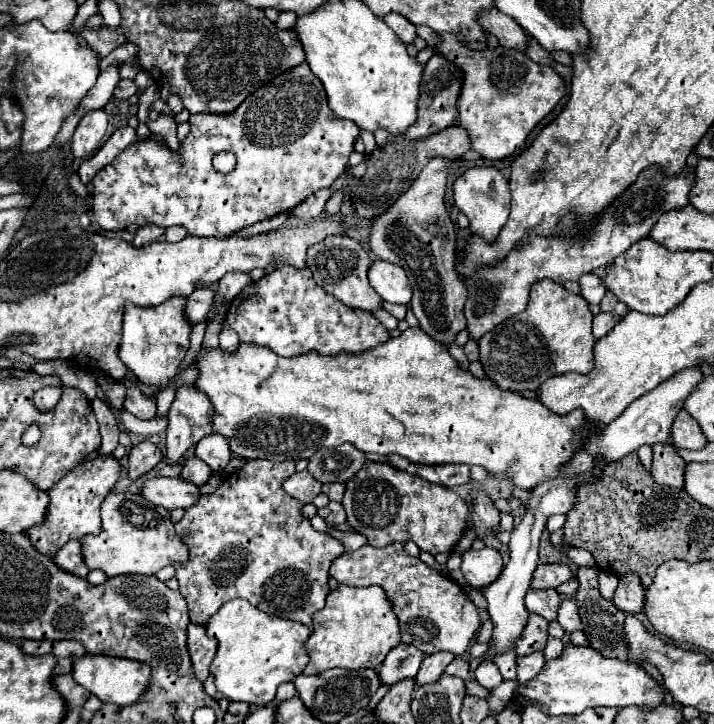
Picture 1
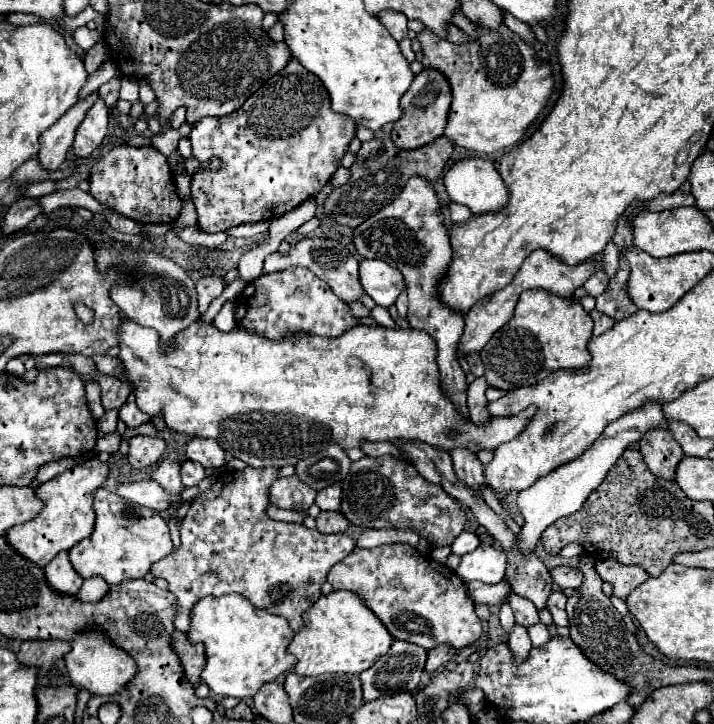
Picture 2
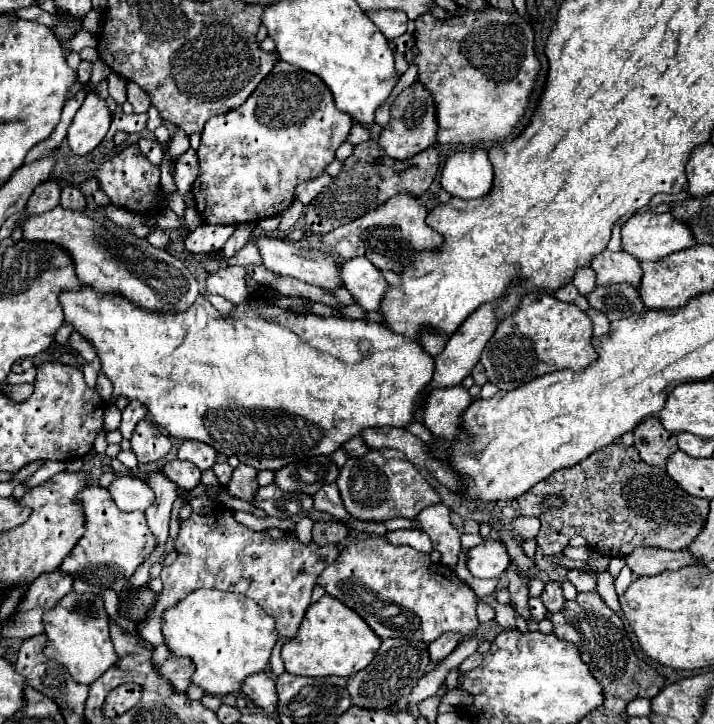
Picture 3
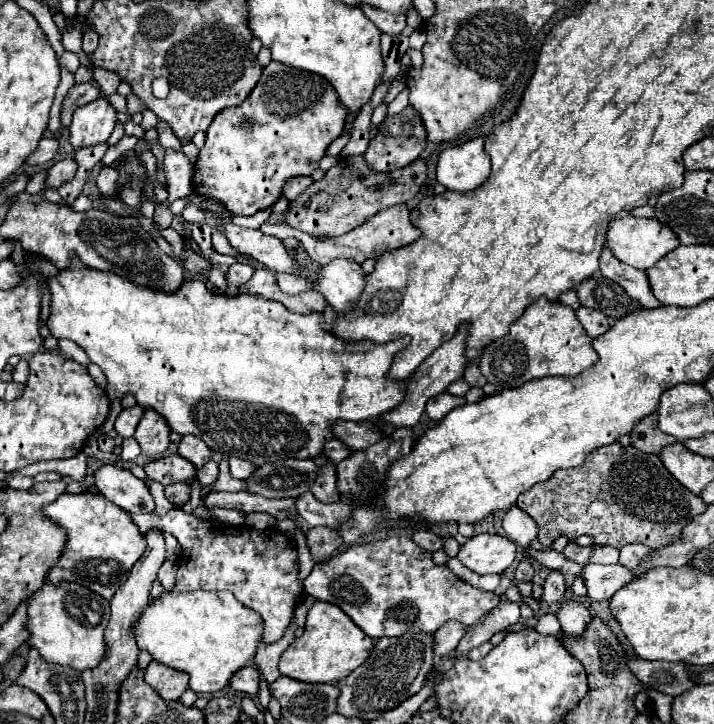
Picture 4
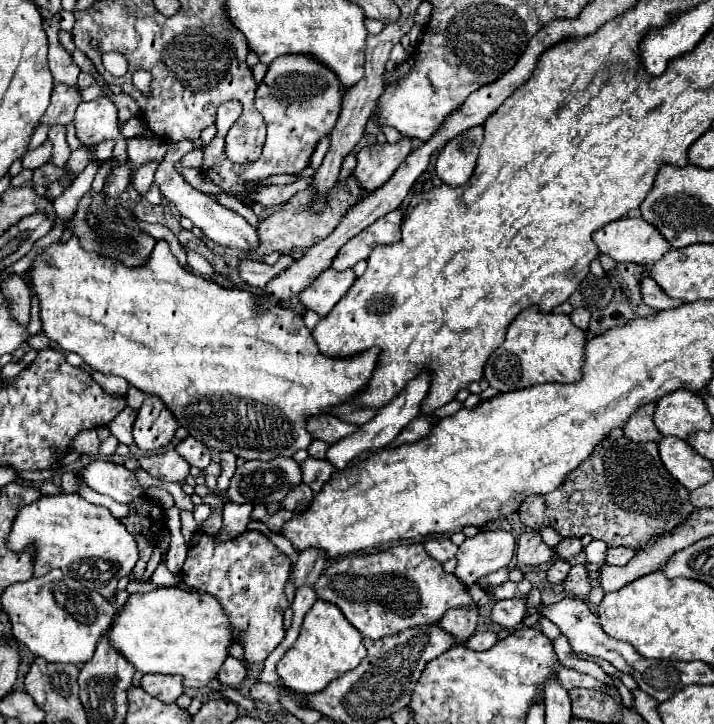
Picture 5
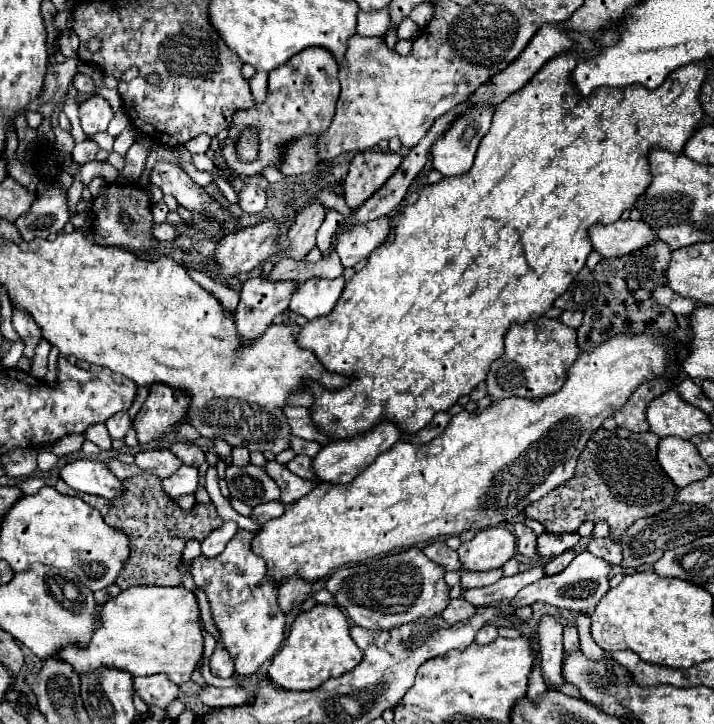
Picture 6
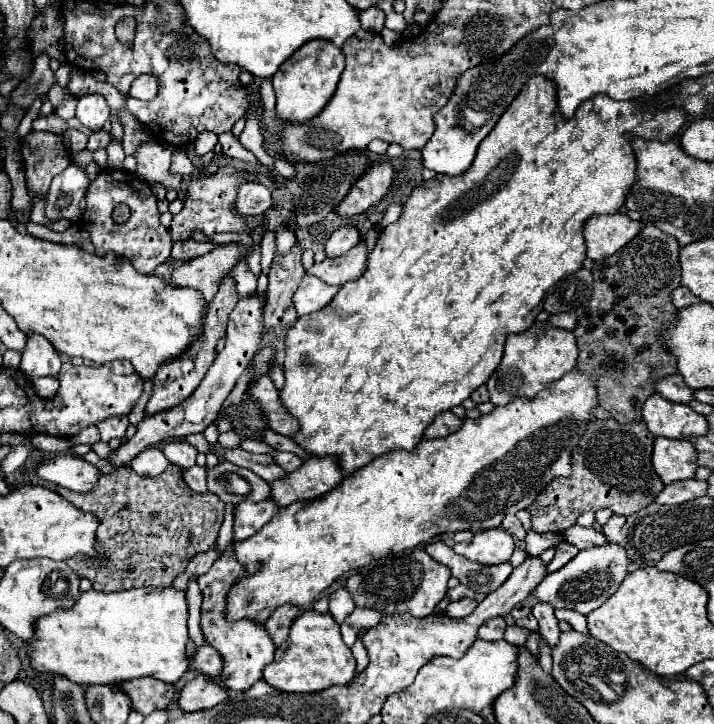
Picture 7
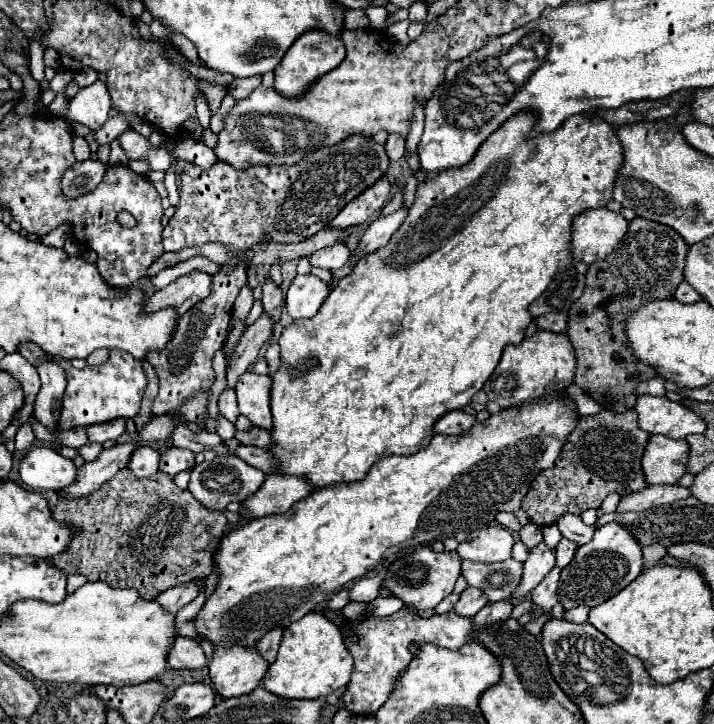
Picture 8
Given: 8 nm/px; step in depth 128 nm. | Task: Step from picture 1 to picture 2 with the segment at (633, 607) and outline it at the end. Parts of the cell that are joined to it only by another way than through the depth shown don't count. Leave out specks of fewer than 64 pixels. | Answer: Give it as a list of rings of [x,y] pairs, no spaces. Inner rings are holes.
[[[598,562],[596,564],[596,572],[614,586],[612,596],[620,598],[626,602],[626,598],[630,596],[630,592],[634,588],[638,588],[646,578],[646,570],[640,566],[624,566],[618,562]]]

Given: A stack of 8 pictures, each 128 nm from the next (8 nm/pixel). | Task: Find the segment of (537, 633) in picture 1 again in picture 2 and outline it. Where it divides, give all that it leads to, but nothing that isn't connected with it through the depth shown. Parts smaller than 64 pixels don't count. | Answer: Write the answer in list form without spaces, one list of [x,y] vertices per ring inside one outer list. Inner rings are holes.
[[[512,594],[512,598],[508,600],[508,604],[510,604],[510,608],[514,610],[516,624],[530,628],[530,626],[534,626],[534,624],[540,622],[538,610],[536,610],[536,606],[532,606],[532,602],[528,602],[528,600],[524,600],[524,598]]]

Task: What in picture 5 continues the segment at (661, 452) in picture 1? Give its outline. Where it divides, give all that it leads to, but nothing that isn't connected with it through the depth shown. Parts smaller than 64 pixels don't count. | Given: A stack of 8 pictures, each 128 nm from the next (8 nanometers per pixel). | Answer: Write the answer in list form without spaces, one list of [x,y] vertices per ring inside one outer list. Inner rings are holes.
[[[648,404],[648,406],[642,406],[640,410],[636,410],[636,414],[632,414],[632,418],[624,426],[624,436],[630,438],[632,442],[658,442],[662,438],[662,434],[658,432],[658,428],[652,422],[654,408],[656,406]]]

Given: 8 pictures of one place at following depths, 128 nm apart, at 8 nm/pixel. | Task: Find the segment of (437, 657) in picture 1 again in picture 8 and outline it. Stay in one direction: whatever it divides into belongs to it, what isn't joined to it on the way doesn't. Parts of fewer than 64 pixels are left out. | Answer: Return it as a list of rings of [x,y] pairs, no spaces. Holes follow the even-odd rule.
[[[466,588],[460,596],[460,600],[456,602],[454,606],[454,612],[460,614],[460,616],[466,616],[466,618],[472,618],[478,610],[482,610],[486,606],[488,598],[482,590],[478,588]]]

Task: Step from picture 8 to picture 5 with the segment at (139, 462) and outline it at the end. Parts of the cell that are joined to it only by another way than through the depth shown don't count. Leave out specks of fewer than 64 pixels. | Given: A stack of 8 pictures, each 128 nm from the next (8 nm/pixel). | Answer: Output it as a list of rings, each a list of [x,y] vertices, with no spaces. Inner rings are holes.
[[[164,452],[154,456],[144,456],[138,460],[140,468],[164,482],[182,482],[190,474],[190,464],[178,452]]]

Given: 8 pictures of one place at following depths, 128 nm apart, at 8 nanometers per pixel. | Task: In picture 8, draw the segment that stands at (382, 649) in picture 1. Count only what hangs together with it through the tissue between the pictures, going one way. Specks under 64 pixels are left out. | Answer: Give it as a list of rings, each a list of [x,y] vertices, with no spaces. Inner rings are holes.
[[[308,612],[284,630],[278,656],[262,678],[262,686],[282,698],[326,698],[350,682],[352,670],[354,658],[344,644],[340,628],[324,614]]]

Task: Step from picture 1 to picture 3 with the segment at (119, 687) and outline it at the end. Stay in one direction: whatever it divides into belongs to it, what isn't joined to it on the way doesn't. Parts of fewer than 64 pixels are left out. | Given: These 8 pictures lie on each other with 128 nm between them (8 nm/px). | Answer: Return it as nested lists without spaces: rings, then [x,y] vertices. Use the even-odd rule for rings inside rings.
[[[66,594],[54,610],[44,614],[44,628],[48,634],[46,652],[64,664],[78,684],[94,684],[120,658],[112,646],[108,632],[108,614],[98,594]]]

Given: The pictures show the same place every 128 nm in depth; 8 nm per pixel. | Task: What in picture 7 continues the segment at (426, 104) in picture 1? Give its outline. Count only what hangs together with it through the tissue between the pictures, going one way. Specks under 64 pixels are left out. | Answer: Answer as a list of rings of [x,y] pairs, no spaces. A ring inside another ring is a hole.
[[[374,162],[372,166],[368,166],[366,174],[362,174],[356,184],[352,184],[352,190],[336,208],[338,214],[350,218],[378,206],[388,194],[394,174],[396,172],[390,162]]]

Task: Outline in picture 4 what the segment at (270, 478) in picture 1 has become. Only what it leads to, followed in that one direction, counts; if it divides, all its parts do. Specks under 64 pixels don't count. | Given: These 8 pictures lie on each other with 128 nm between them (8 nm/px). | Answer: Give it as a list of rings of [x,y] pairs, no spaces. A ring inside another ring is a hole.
[[[230,458],[230,472],[232,476],[252,476],[252,472],[256,470],[256,466],[252,466],[252,462],[242,460],[242,458]],[[180,508],[172,509],[163,517],[154,514],[132,514],[132,520],[140,532],[150,528],[160,528],[172,532],[180,540],[182,554],[178,566],[178,578],[174,592],[190,590],[228,590],[244,606],[256,610],[264,618],[264,642],[276,642],[284,636],[292,622],[294,608],[304,594],[304,586],[298,580],[296,546],[278,528],[263,531],[247,526],[240,527],[238,534],[232,526],[218,520],[200,520],[196,516],[184,514]],[[244,542],[244,544],[242,544]]]

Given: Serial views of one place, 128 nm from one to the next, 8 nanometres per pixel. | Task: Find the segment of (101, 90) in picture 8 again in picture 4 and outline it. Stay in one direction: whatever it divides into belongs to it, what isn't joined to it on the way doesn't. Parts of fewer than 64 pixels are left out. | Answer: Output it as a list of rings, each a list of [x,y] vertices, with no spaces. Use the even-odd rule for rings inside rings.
[[[106,98],[94,100],[74,110],[70,124],[70,144],[74,148],[86,148],[106,142],[116,124],[116,110]]]

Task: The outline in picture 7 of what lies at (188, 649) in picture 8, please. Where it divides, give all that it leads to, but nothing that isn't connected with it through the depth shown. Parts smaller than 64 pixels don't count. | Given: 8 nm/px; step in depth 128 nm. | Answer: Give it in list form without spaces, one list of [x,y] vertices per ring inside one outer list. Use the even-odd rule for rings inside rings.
[[[202,646],[194,654],[194,670],[208,674],[210,678],[220,678],[222,674],[222,656],[212,646]]]

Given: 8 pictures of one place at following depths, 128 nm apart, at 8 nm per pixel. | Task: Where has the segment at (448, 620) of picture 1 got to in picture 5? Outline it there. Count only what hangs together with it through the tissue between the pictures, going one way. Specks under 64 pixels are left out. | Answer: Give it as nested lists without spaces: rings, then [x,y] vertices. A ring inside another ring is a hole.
[[[410,542],[410,544],[398,544],[390,546],[386,550],[378,550],[372,554],[350,554],[338,558],[334,564],[330,564],[316,584],[312,586],[318,594],[320,600],[336,604],[342,614],[348,618],[348,622],[368,638],[384,638],[384,636],[394,636],[398,632],[404,632],[414,626],[422,624],[438,624],[444,612],[450,608],[466,608],[466,606],[476,606],[468,588],[454,576],[446,574],[442,564],[430,558],[420,542]]]

